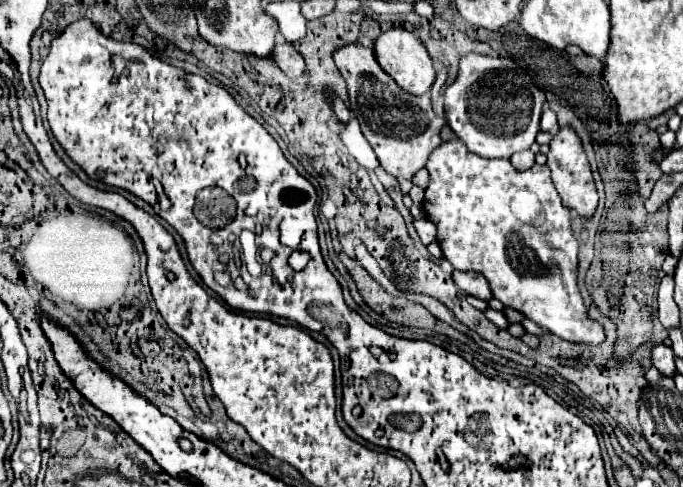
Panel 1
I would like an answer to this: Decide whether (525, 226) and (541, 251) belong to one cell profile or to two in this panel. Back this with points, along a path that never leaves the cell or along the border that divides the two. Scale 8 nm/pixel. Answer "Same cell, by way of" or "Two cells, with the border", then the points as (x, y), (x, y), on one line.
Same cell, by way of (536, 238)

